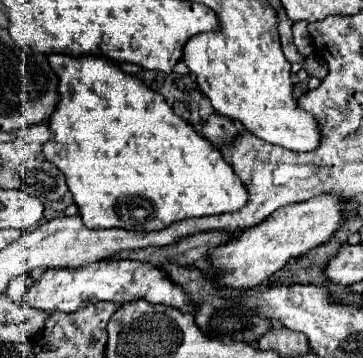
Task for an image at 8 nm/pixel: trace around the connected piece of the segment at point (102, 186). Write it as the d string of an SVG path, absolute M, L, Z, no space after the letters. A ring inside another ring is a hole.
M51 54L49 56L49 66L57 74L57 78L59 78L59 86L57 86L59 102L57 102L53 114L49 116L49 128L51 128L53 140L49 140L49 142L43 144L43 154L45 154L45 158L51 164L55 164L65 174L69 192L73 194L73 202L77 204L79 214L83 218L83 224L87 228L125 228L125 230L149 230L151 232L151 230L167 228L169 224L173 224L177 220L233 212L233 210L239 210L241 206L247 204L247 200L249 200L247 198L247 190L239 182L239 178L235 178L233 168L223 160L221 152L213 144L209 144L209 140L205 140L201 134L197 134L191 124L187 124L183 118L177 118L177 114L165 102L165 98L159 92L151 90L143 80L139 80L137 76L131 76L131 74L123 72L117 62L113 62L113 60L105 58L105 56Z

